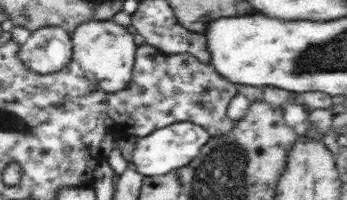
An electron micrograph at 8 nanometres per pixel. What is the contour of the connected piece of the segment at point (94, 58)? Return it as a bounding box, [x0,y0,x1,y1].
[71,21,138,93]

